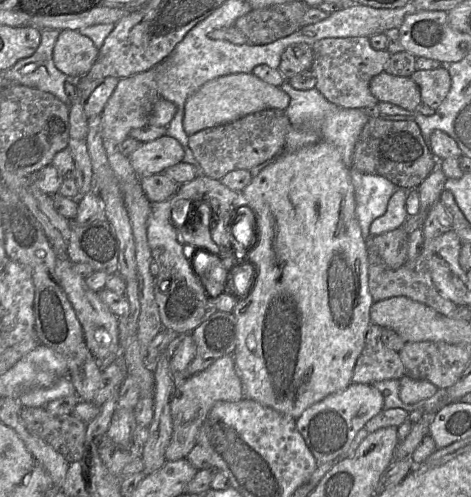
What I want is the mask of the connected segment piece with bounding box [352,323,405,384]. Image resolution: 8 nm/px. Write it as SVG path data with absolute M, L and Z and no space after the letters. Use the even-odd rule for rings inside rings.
M370 324L365 345L359 355L352 376L352 383L373 384L383 380L399 380L405 376L405 368L399 352L387 348L381 340L383 328Z

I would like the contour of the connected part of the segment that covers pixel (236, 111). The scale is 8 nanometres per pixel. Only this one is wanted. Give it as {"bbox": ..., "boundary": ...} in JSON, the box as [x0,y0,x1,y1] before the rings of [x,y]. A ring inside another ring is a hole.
{"bbox":[183,73,290,135],"boundary":[[[236,73],[220,76],[206,82],[187,100],[183,127],[187,135],[193,135],[203,129],[227,124],[248,114],[266,109],[285,110],[290,96],[280,89],[264,82],[251,73]]]}

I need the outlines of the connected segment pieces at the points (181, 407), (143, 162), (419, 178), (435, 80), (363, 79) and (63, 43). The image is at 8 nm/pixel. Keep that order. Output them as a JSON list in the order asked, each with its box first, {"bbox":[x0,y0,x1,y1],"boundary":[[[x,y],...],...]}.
[{"bbox":[165,355,244,462],"boundary":[[[225,355],[208,368],[179,382],[170,402],[172,436],[165,452],[166,462],[185,459],[197,444],[197,437],[211,408],[219,401],[236,402],[244,397],[233,355]]]},{"bbox":[128,134,184,176],"boundary":[[[164,134],[142,143],[128,158],[135,173],[141,176],[162,174],[167,168],[183,161],[184,149],[181,143]]]},{"bbox":[352,118,438,189],"boundary":[[[370,118],[359,135],[353,153],[352,167],[366,174],[382,176],[399,189],[417,189],[438,165],[418,124],[413,120],[390,121]]]},{"bbox":[410,67,451,110],"boundary":[[[447,67],[417,70],[410,77],[420,88],[421,104],[434,110],[438,109],[451,88],[451,77]]]},{"bbox":[311,37,391,109],"boundary":[[[369,37],[325,38],[312,46],[311,72],[316,78],[315,88],[331,103],[342,108],[366,109],[379,101],[370,91],[371,80],[385,71],[391,54],[387,50],[375,50]]]},{"bbox":[53,30,99,78],"boundary":[[[62,30],[53,49],[53,61],[57,69],[70,78],[84,76],[93,66],[99,49],[79,30]]]}]

